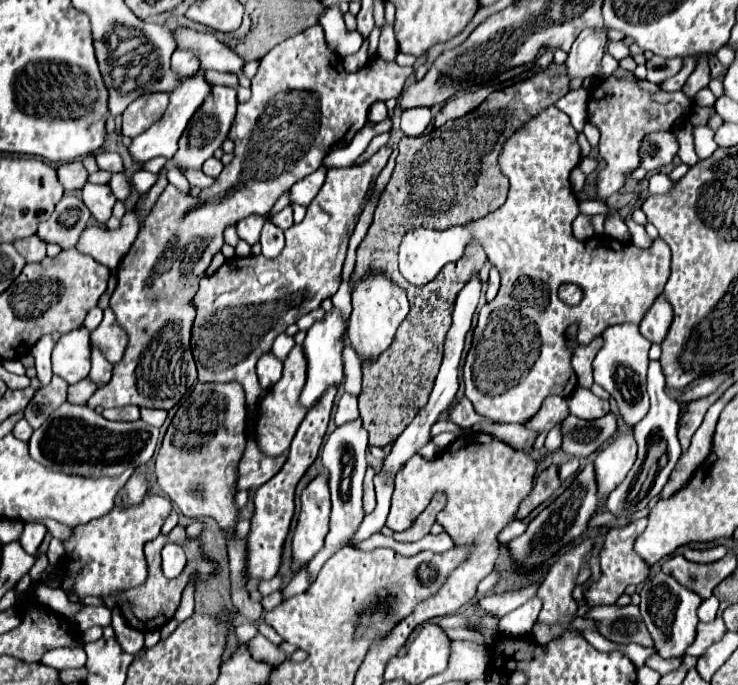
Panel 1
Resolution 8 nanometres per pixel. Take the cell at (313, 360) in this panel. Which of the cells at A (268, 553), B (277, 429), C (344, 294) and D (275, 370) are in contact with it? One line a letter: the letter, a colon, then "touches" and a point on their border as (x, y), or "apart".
A: touches (320, 397)
B: touches (305, 379)
C: touches (342, 316)
D: apart

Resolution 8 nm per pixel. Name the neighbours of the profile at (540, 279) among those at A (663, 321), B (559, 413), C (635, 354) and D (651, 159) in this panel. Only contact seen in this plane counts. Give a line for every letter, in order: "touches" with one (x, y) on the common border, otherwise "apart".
A: touches (649, 307)
B: touches (541, 405)
C: touches (618, 323)
D: apart

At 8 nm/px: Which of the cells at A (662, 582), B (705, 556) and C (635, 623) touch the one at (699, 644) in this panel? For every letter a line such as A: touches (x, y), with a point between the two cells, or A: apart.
A: touches (693, 639)
B: apart
C: apart

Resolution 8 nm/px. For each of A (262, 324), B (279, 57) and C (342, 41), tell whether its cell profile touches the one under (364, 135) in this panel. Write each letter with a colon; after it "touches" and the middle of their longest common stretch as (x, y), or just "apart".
A: touches (340, 167)
B: touches (357, 132)
C: apart

